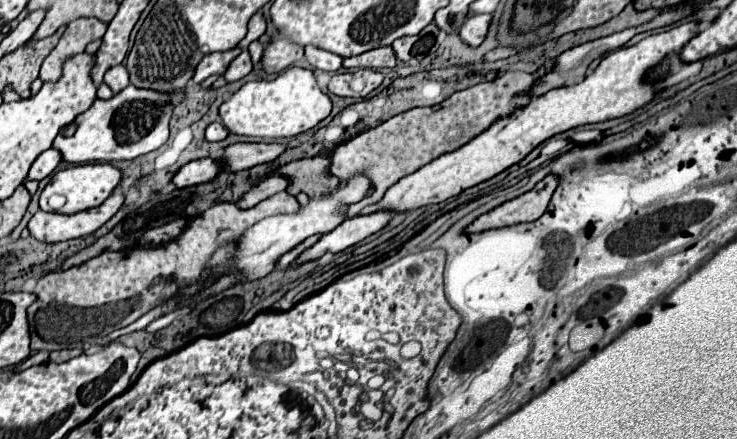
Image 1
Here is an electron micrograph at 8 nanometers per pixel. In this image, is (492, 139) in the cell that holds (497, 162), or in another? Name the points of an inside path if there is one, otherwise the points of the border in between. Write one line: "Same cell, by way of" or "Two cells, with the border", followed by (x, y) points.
Same cell, by way of (493, 151)

